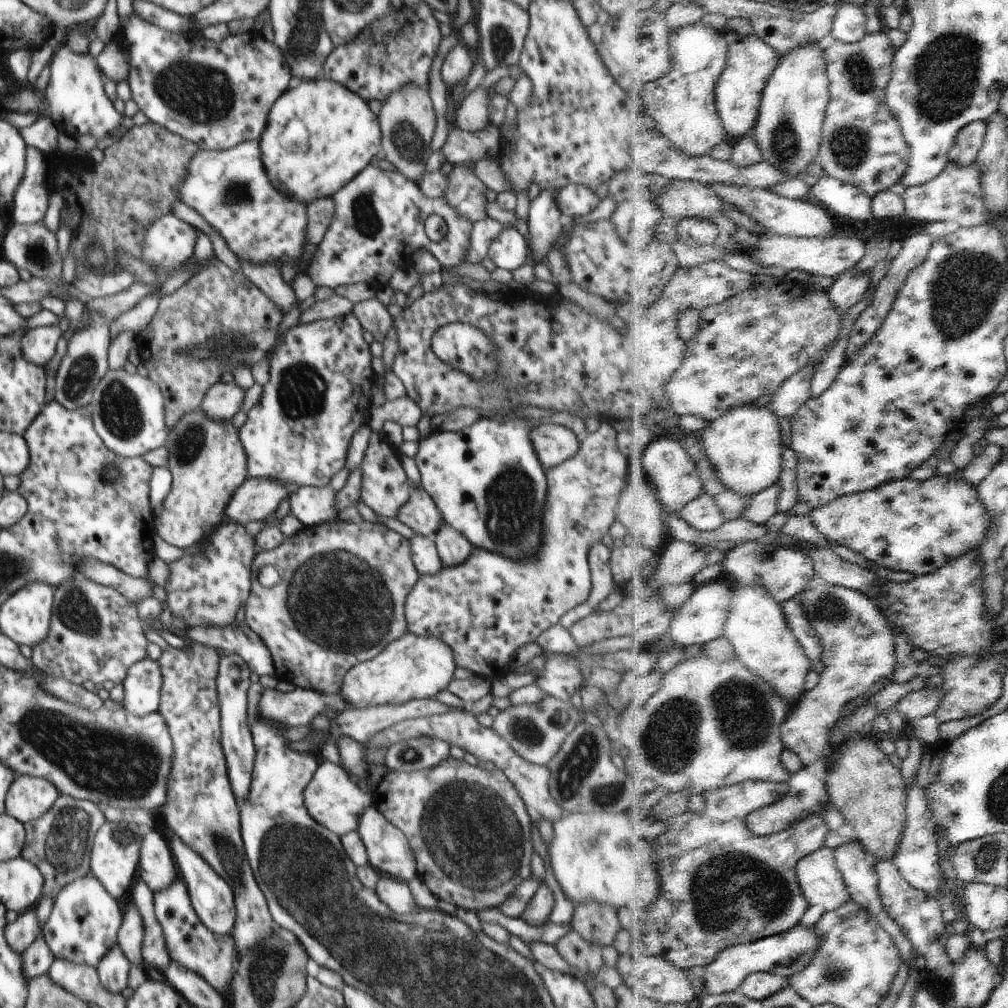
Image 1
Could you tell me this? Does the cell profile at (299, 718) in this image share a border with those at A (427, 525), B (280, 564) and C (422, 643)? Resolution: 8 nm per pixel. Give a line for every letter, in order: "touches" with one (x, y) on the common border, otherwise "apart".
A: apart
B: touches (317, 690)
C: touches (344, 700)

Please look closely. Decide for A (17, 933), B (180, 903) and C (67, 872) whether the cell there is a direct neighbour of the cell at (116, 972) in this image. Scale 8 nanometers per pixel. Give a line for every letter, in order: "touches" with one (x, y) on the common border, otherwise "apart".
A: apart
B: apart
C: apart

